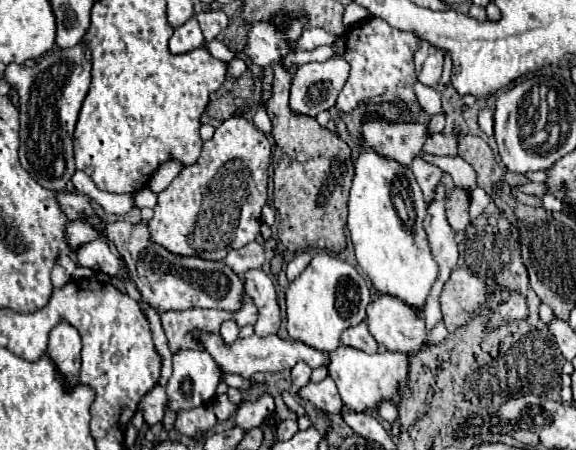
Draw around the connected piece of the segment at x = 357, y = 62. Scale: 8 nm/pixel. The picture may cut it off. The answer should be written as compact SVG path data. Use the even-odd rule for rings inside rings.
M378 17L368 19L366 23L352 27L346 33L346 61L350 63L350 77L344 85L344 89L338 95L336 107L342 111L352 111L362 101L394 101L402 99L408 103L412 111L418 111L418 101L414 95L414 61L412 55L418 49L418 37L412 37L412 33L404 33L388 25L386 21L380 21Z

